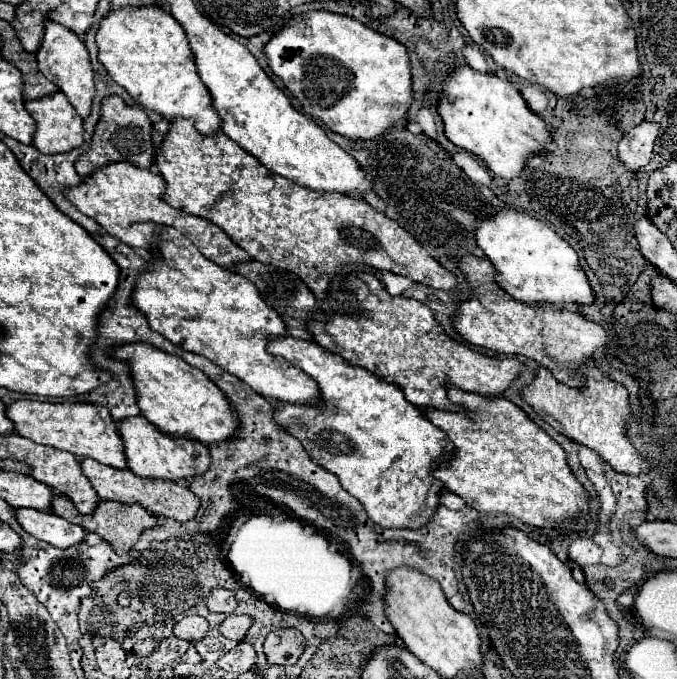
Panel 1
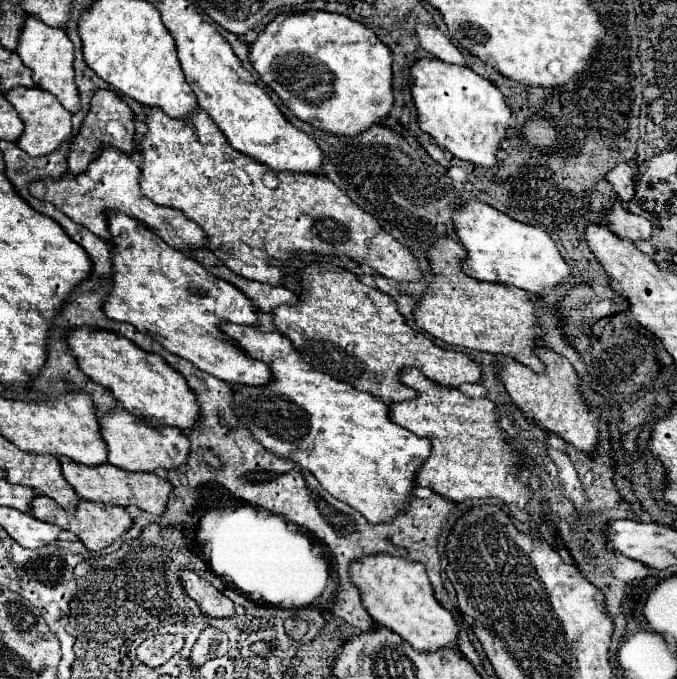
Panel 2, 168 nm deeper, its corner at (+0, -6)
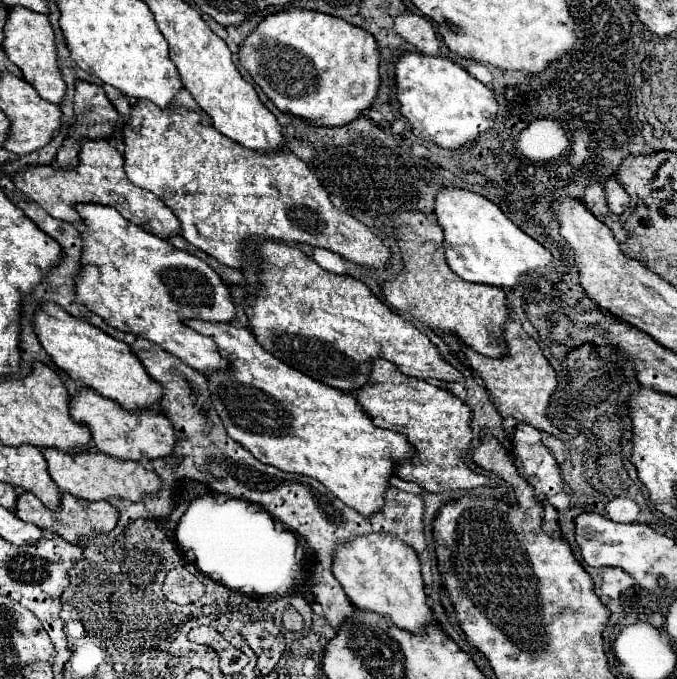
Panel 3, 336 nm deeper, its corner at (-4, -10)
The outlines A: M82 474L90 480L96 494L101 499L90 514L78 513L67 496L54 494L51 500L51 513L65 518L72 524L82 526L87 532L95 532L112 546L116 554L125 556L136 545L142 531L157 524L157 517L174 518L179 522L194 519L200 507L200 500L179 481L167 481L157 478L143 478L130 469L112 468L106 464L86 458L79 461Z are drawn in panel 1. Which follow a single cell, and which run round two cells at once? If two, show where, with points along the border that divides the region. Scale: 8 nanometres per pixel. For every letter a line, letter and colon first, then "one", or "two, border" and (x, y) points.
A: two, border (101, 500), (109, 499), (139, 504), (156, 517)

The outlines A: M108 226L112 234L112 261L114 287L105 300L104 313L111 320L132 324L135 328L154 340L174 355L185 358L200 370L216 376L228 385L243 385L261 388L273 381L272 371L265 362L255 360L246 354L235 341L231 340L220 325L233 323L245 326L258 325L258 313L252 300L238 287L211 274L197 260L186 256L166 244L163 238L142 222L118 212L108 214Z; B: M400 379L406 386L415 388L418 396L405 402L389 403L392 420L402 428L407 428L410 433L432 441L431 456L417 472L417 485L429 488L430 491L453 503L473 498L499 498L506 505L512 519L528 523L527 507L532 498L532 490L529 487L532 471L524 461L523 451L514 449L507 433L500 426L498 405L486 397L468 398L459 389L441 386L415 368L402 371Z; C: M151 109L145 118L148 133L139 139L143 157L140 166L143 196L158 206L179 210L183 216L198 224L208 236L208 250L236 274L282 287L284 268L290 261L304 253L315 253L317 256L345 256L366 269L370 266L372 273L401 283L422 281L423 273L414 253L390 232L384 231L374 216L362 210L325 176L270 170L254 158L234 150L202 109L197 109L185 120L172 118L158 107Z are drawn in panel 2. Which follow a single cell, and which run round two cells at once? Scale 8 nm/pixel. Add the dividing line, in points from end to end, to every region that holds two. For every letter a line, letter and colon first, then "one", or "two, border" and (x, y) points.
A: one
B: one
C: one

